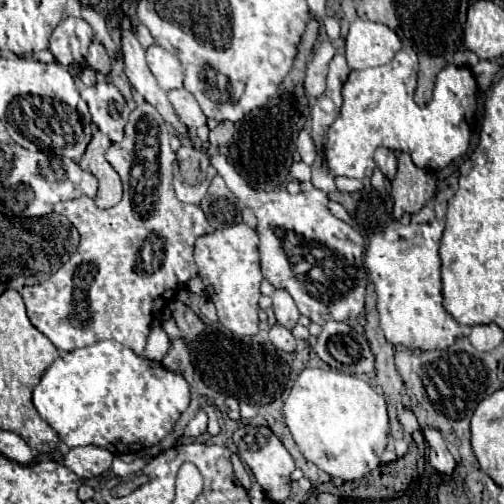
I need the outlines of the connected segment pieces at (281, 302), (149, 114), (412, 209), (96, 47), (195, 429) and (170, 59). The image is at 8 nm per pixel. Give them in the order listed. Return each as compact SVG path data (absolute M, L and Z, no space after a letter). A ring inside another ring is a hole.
M275 289L275 293L273 293L273 311L275 311L277 321L287 329L293 329L297 319L301 317L297 305L293 303L293 297L285 289Z
M141 103L131 115L129 115L129 123L125 127L125 139L121 143L113 143L107 151L107 161L113 165L113 169L119 173L121 181L127 181L127 191L123 195L123 199L111 207L111 209L99 209L93 205L93 199L89 197L79 197L79 199L71 199L71 201L63 201L63 203L57 203L55 205L55 213L59 215L65 215L71 225L79 231L81 235L81 241L79 241L79 247L75 249L75 253L69 257L67 263L63 263L59 267L57 273L53 273L45 283L37 283L37 285L31 285L31 287L23 287L21 295L23 295L23 301L27 305L27 315L31 319L31 323L59 349L59 351L73 351L77 347L87 347L95 341L103 341L103 339L115 339L119 343L123 343L125 347L129 347L131 351L135 351L137 355L143 355L143 349L145 349L145 343L147 343L147 335L149 335L149 329L151 329L151 321L157 313L157 309L163 307L163 299L170 299L170 295L175 295L177 289L183 289L187 285L187 281L191 277L197 275L197 265L193 261L193 245L195 245L195 239L201 237L201 235L207 235L207 233L213 233L213 227L209 225L209 221L205 219L203 211L197 207L197 205L185 205L181 203L175 193L173 193L173 161L175 161L175 153L171 151L169 147L169 137L171 137L171 131L167 127L167 123L161 119L161 115L157 113L157 109L149 103ZM141 249L145 249L145 263L141 259Z
M397 153L397 173L393 185L393 215L417 213L435 197L435 175L413 165L409 153Z
M93 41L89 45L89 51L87 51L87 65L93 67L95 71L107 75L111 71L111 59L107 55L107 49L99 43L99 41Z
M201 409L191 421L189 421L189 425L185 427L185 437L191 437L191 439L197 439L197 437L201 437L203 433L207 431L207 413Z
M151 45L147 49L147 63L163 91L183 87L183 67L173 53L159 45Z

